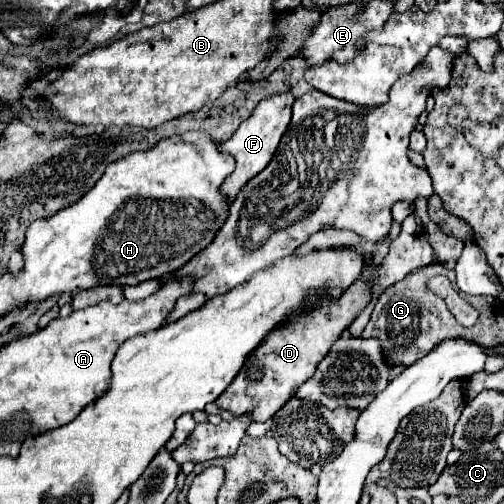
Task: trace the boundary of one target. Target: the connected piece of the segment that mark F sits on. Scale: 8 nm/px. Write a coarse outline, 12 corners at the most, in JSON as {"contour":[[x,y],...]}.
{"contour":[[291,93],[263,99],[221,143],[235,171],[221,185],[231,201],[259,175],[291,121]]}

